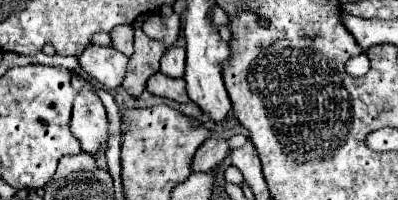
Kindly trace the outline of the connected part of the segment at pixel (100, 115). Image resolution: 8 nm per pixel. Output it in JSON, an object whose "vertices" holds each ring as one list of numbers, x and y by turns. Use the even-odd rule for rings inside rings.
{"vertices":[[79,78,71,80,77,90,73,112,71,112,71,132,81,142,83,152,95,154,101,142,107,142,107,114,95,92,85,90]]}

